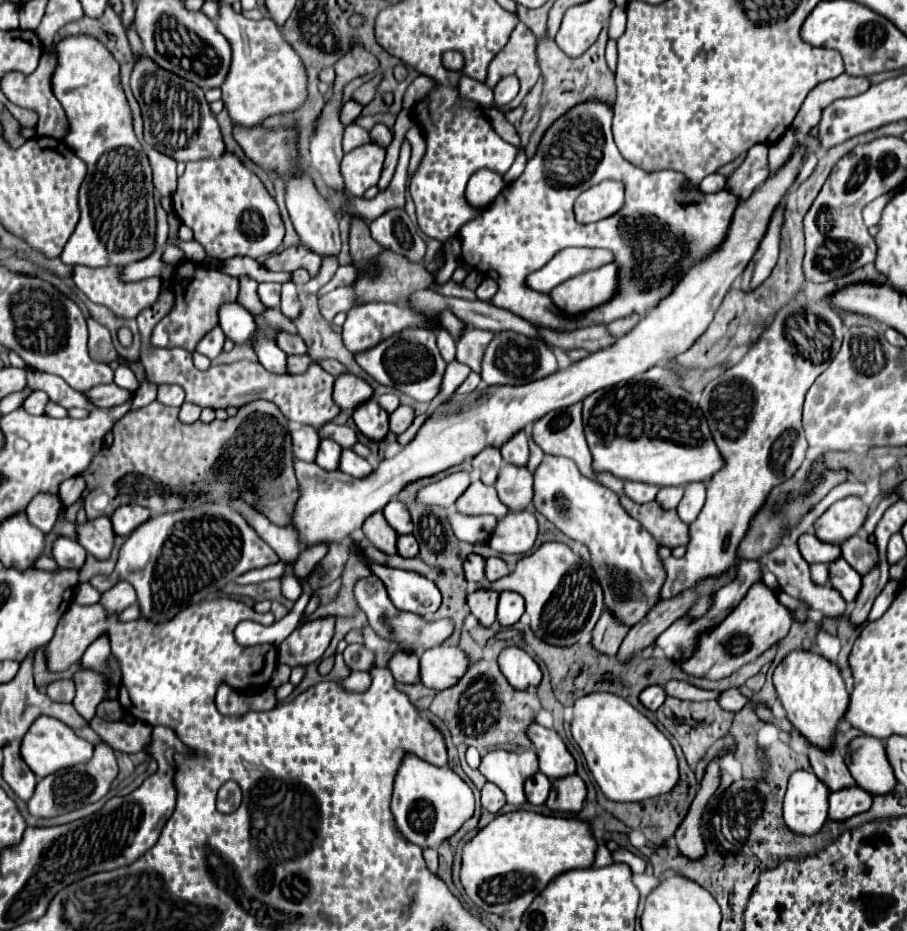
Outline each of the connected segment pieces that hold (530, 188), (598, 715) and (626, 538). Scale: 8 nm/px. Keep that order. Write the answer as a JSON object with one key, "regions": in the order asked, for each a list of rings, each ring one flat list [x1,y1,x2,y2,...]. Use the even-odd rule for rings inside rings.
{"regions":[[[591,99,571,107,543,133,525,171,495,197,491,209,461,227,459,239,463,263,486,277,493,277,499,285,499,291,491,299,493,305,509,309,529,323,563,331,601,323,607,325,615,319,629,317,631,313,645,315,659,303,659,299,665,299,669,291,673,291,693,263,713,255,725,241,737,209,735,195,725,189,717,193,701,193,699,187,691,185,685,175,677,171,647,173,641,167,635,167,623,159,615,147,611,119,613,105,607,101],[683,183,689,185,689,189,685,189],[685,197,697,197,697,203,683,203],[566,247,609,249,615,255,617,267,615,263,609,263,567,279,551,291,551,297,529,289,525,277,544,267,557,251],[617,271,621,281,615,291],[555,305,563,307,563,311,583,313,565,315]],[[599,691,579,697,573,703,571,733,607,799,643,801,671,791,679,779,677,757,669,739,629,701,615,693]],[[545,455,535,469,533,505,567,537,583,543,591,551,591,567,603,583,605,607,619,611,627,623,635,625,659,601,663,567,657,557,655,539,621,507,619,495,605,485,587,479,567,457]]]}

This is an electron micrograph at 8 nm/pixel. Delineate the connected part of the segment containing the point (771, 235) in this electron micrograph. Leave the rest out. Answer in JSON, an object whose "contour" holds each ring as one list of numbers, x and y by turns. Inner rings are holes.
{"contour":[[781,203,781,205,777,205,777,209,775,209,775,213,773,213,773,217,769,221,767,233,765,233,757,253,753,255,753,259,749,261,749,265,747,265,745,273,743,273,743,281,741,281,743,291,755,289,759,283,763,283,769,277,773,265,777,263,783,221,785,221,785,207]]}

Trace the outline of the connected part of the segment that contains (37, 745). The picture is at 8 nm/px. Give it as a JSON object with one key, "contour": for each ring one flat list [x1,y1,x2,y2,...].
{"contour":[[39,715,33,725,29,727,29,731,25,733,23,737,23,743,21,743,21,755,25,759,25,763,31,767,31,771,43,779,45,775,51,775,59,769,67,769,71,765,79,765,79,763,85,763,93,757,93,745,79,737,69,725,65,725,63,721,55,719,55,717,49,717,49,715]]}

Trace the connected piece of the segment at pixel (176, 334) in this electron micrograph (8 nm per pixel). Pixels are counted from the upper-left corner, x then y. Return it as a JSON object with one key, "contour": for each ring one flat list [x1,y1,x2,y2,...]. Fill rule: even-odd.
{"contour":[[187,261,187,265,185,263,177,265,173,287,175,287,175,305,169,311,169,315,161,319,153,329,151,343,155,347,183,347,187,351,193,351,199,339,217,325,219,307,229,301,237,301,239,279,225,275,217,269,207,269,205,265,199,263,195,265]]}

